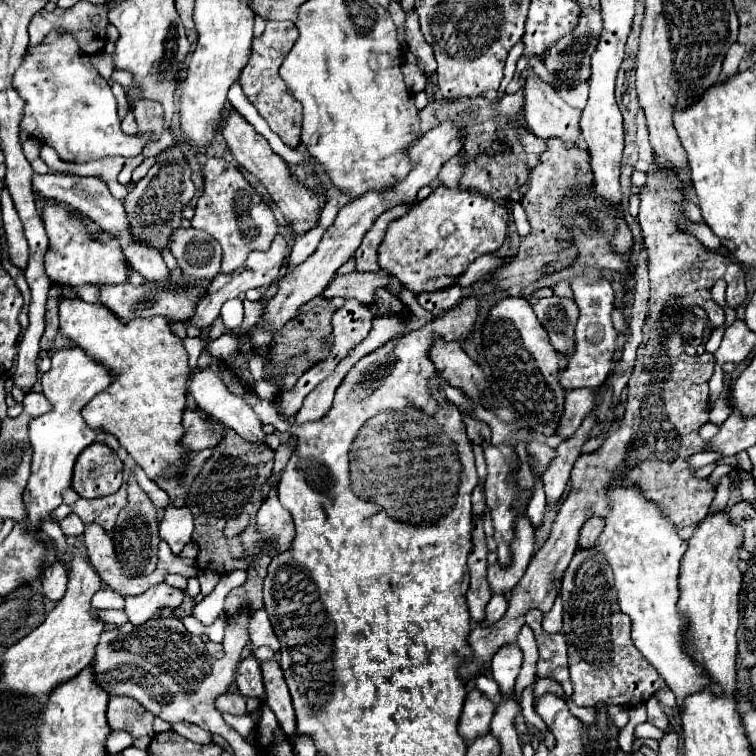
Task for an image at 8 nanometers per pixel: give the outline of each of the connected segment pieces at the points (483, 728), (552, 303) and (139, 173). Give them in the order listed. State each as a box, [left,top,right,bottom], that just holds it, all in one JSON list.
[[459,690,495,742],[533,296,579,354],[132,157,156,183]]

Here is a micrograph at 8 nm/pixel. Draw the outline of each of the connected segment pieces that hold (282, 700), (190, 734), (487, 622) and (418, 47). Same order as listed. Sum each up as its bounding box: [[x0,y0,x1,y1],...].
[[261,660,297,736],[173,722,211,744],[481,594,507,626],[405,8,437,76]]

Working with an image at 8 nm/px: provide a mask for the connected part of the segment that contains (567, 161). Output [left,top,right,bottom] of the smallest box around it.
[507,138,593,260]

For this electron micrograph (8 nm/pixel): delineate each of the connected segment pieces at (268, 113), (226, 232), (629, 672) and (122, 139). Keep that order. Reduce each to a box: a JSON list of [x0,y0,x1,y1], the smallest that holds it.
[[239,20,301,148],[191,158,277,274],[563,548,665,708],[13,34,155,162]]

